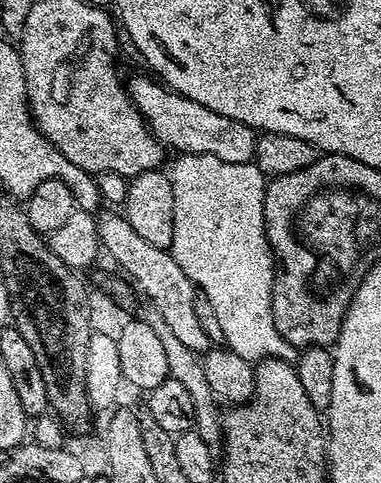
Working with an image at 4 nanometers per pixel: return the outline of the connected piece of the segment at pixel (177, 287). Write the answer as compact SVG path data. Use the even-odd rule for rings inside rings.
M115 209L105 211L97 219L102 250L106 254L107 251L111 254L112 261L121 270L128 271L128 273L123 273L129 276L138 294L140 291L155 306L152 308L169 324L170 332L174 333L187 348L197 353L212 350L213 344L209 341L209 337L205 337L205 329L201 329L201 325L197 322L197 309L195 308L197 288L189 281L189 277L185 277L185 269L177 265L177 261L172 257L168 248L149 245L145 237L140 237L137 229L129 225L126 214Z

